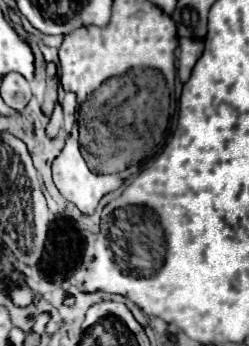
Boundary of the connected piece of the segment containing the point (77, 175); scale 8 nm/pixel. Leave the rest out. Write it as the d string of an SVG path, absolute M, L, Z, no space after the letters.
M76 129L68 135L62 153L60 153L60 155L56 157L56 161L52 163L52 175L54 175L54 185L58 187L58 191L62 193L62 197L68 199L68 201L72 201L72 203L74 203L82 213L86 213L86 215L94 213L94 209L98 207L100 199L102 199L106 193L118 189L118 187L122 185L122 177L120 177L120 175L100 175L100 173L92 173L92 171L86 167L86 161L84 161L82 153L80 153Z

